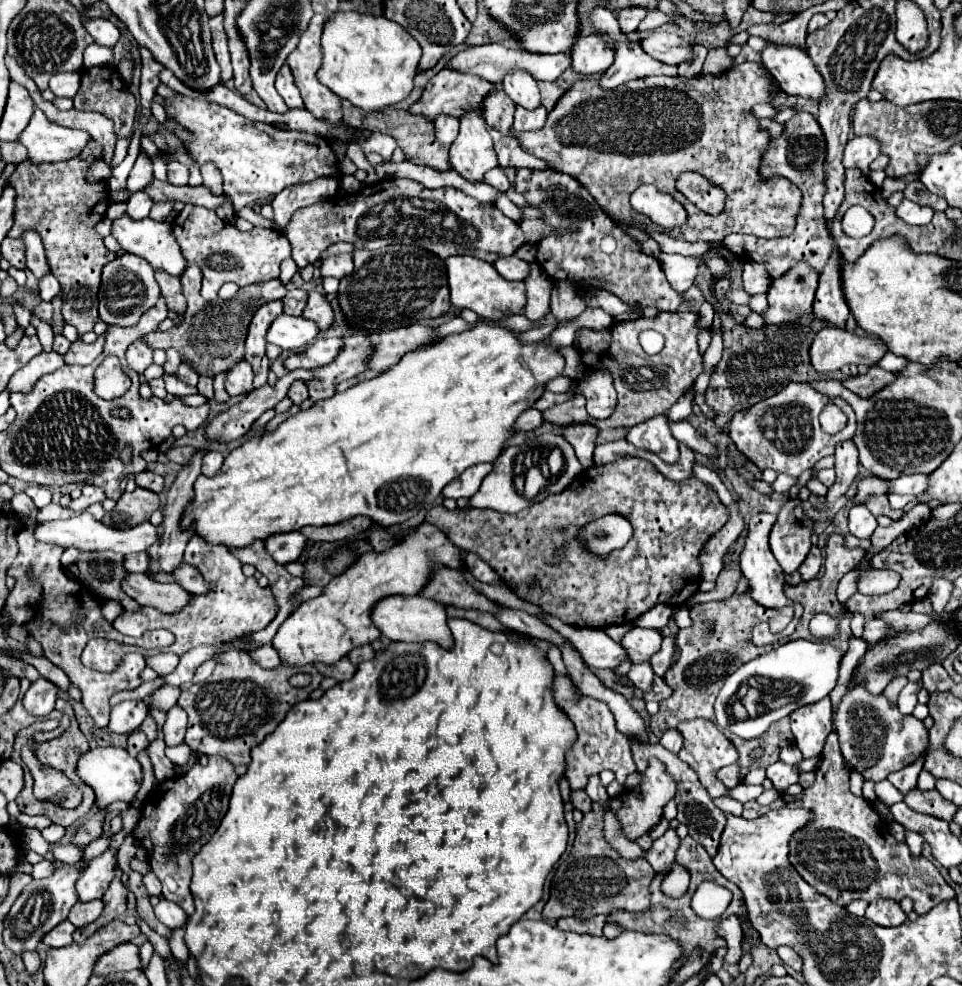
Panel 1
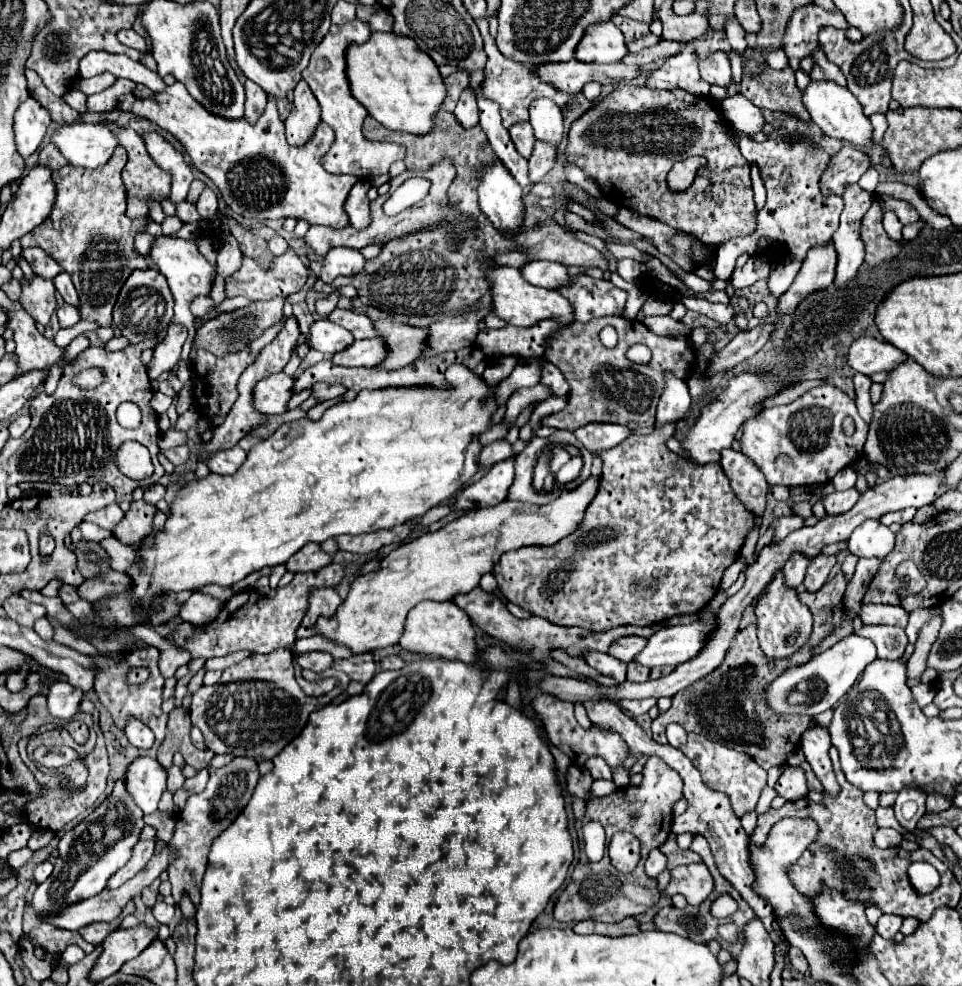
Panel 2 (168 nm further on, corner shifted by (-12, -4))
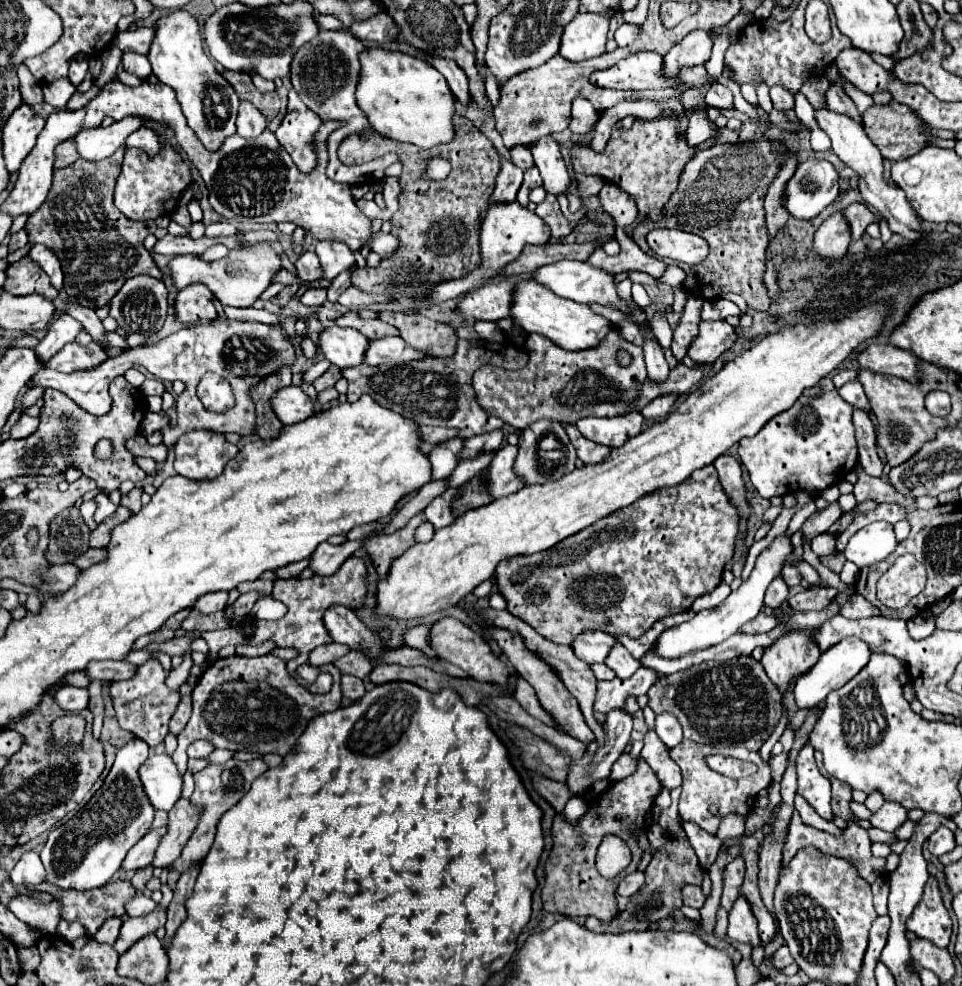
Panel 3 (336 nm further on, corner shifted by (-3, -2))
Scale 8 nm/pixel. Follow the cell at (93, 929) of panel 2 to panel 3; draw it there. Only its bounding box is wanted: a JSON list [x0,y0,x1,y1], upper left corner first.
[25,881,137,937]

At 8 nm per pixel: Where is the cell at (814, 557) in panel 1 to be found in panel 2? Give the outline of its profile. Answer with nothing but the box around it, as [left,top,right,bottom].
[804,555,836,591]

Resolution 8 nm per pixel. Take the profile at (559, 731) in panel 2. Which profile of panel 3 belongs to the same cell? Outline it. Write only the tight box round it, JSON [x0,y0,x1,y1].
[513,675,553,727]

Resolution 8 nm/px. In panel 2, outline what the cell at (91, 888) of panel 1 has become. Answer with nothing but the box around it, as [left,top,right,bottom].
[106,839,156,891]

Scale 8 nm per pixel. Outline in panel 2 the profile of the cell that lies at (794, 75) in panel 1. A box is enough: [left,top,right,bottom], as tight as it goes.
[802,81,872,147]

